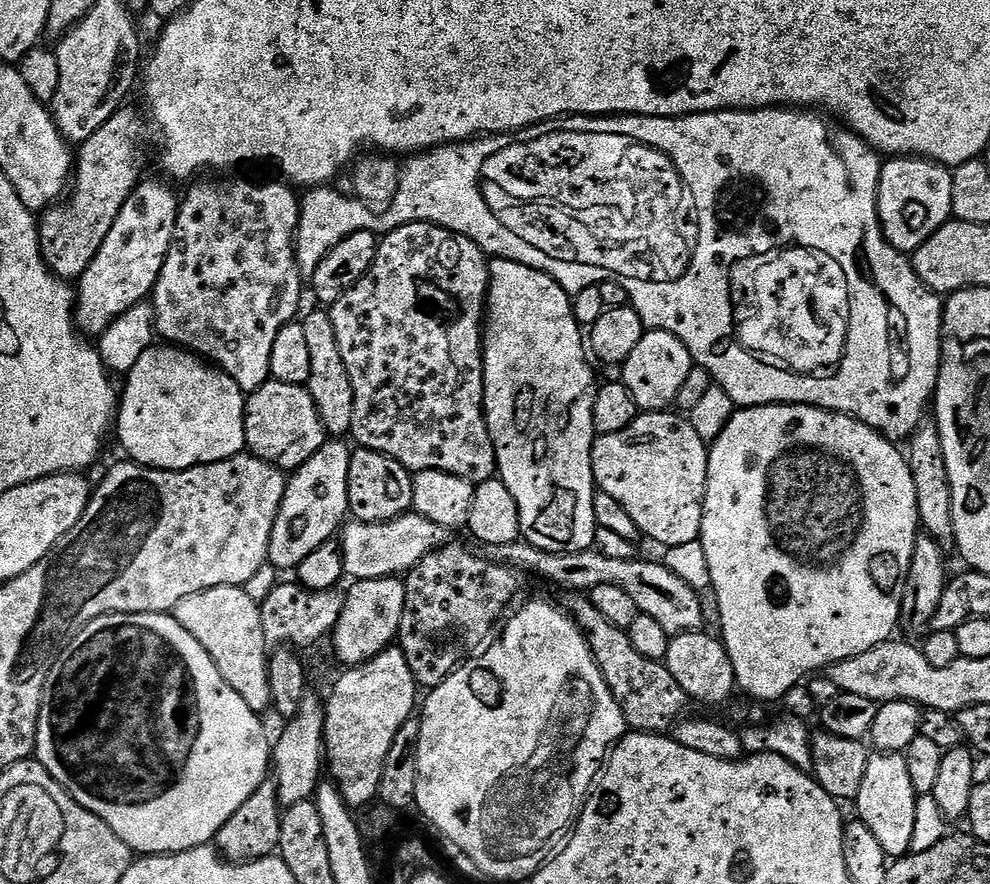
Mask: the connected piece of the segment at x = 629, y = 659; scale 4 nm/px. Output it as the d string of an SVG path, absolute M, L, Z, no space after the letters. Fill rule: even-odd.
M591 595L569 596L572 597L569 598L568 604L566 603L567 611L576 621L576 625L584 631L584 637L594 654L596 664L602 670L602 678L606 678L614 698L620 703L627 727L637 732L667 733L685 715L684 707L689 707L690 704L682 686L674 682L674 674L670 674L668 667L661 661L638 654L638 650L634 650L634 642L630 642L627 631L614 626L614 622L610 622L598 610Z

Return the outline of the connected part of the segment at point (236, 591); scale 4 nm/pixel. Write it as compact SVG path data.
M218 586L190 594L190 598L182 598L182 602L178 602L174 615L186 631L198 638L202 650L206 650L214 666L218 666L218 674L234 686L250 710L264 714L273 707L268 673L270 645L262 630L260 604L250 598L244 588Z

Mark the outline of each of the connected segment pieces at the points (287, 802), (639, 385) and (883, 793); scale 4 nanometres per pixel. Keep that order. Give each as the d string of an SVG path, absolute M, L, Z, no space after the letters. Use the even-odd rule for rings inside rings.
M308 694L296 717L283 725L284 733L275 737L270 748L270 764L274 769L276 789L281 809L295 806L297 802L313 799L316 787L322 782L322 769L326 764L324 754L324 704L314 694Z
M645 331L642 342L634 346L630 358L626 358L622 365L622 383L628 387L630 394L634 394L634 402L644 412L658 412L668 410L675 405L678 392L686 382L686 374L694 367L690 350L686 350L684 343L669 332Z
M873 751L866 762L866 778L862 778L862 790L858 790L854 801L855 815L866 826L870 826L870 831L878 837L878 843L882 850L886 850L889 858L899 858L912 852L917 799L903 754Z

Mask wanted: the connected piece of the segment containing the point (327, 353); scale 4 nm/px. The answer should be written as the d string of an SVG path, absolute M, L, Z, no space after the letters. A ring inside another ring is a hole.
M324 310L316 311L320 312L312 312L302 320L310 349L310 378L306 387L314 398L314 406L318 406L325 433L332 438L344 438L351 433L354 422L354 386L350 386L350 374L346 374L342 350L338 350L338 337L334 334L331 315Z

